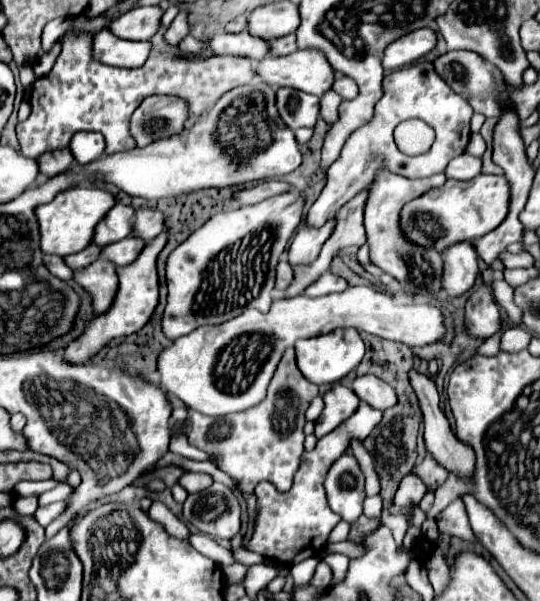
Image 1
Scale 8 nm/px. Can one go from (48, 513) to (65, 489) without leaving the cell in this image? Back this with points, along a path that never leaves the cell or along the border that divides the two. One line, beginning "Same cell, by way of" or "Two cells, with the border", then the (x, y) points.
Two cells, with the border (38, 507), (42, 508), (45, 506), (49, 506), (49, 504), (54, 504), (55, 502), (63, 502), (63, 500), (67, 501)

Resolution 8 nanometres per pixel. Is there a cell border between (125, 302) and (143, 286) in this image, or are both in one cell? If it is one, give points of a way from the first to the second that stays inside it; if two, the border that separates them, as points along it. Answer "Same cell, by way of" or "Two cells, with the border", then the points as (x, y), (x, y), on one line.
Same cell, by way of (136, 297)

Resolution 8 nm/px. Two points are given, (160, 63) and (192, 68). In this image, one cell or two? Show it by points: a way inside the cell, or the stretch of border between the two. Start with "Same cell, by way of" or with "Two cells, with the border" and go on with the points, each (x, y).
Same cell, by way of (177, 65)

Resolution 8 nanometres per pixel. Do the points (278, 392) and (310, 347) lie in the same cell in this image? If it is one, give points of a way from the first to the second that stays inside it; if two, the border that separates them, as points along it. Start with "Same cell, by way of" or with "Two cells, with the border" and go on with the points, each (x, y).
Two cells, with the border (293, 350), (296, 352), (297, 366), (303, 373), (303, 376), (322, 388)

